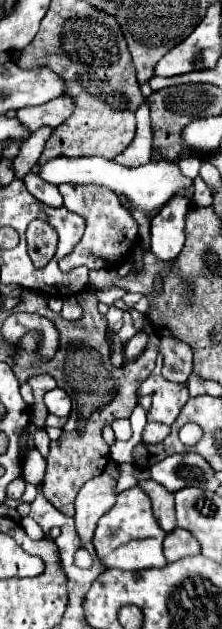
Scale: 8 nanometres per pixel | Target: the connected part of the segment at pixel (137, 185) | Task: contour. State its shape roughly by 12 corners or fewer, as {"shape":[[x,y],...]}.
{"shape":[[59,157],[39,169],[55,185],[95,183],[125,197],[151,247],[149,213],[191,187],[177,163],[125,167],[103,157]]}

